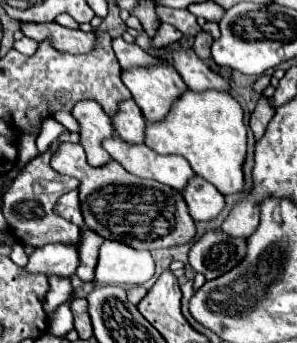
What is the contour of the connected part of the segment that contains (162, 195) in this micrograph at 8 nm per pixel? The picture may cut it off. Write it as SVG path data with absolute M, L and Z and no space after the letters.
M65 142L51 158L51 168L79 178L79 202L85 226L107 240L119 240L135 250L157 250L189 244L197 236L195 220L187 210L183 194L171 186L137 178L119 166L119 162L93 168L87 164L83 146L71 142Z

